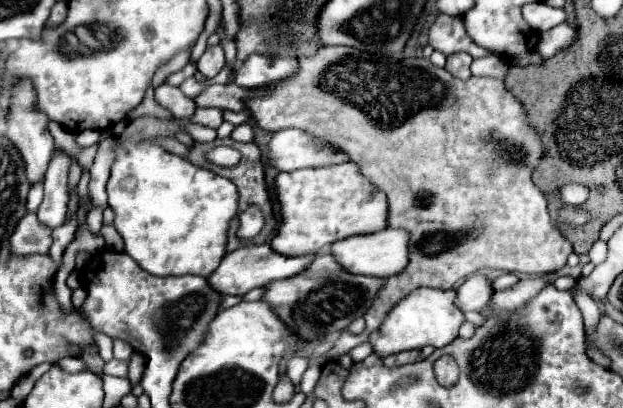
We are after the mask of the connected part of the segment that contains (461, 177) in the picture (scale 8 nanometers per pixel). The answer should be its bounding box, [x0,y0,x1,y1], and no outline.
[195,47,573,365]

